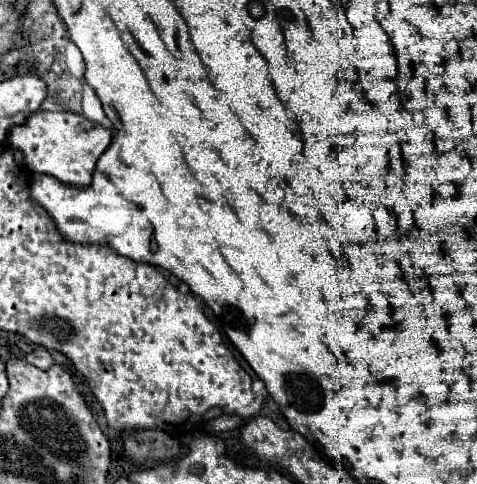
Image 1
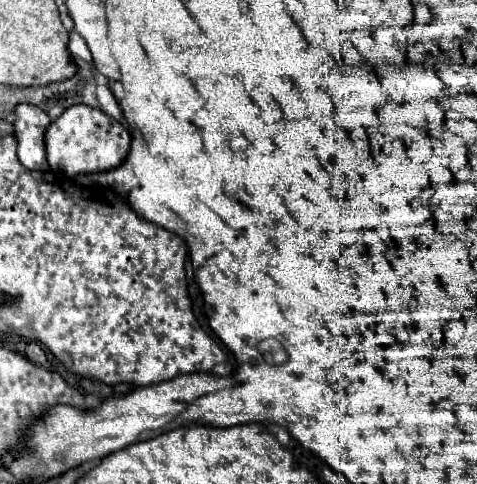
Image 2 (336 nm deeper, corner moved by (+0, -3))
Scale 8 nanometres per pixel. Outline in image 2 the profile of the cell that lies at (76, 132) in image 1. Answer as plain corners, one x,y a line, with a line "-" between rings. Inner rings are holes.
72,105
48,125
44,143
50,167
66,177
76,177
82,173
102,173
118,167
128,155
130,135
122,123
104,115
100,109
92,109
88,105

